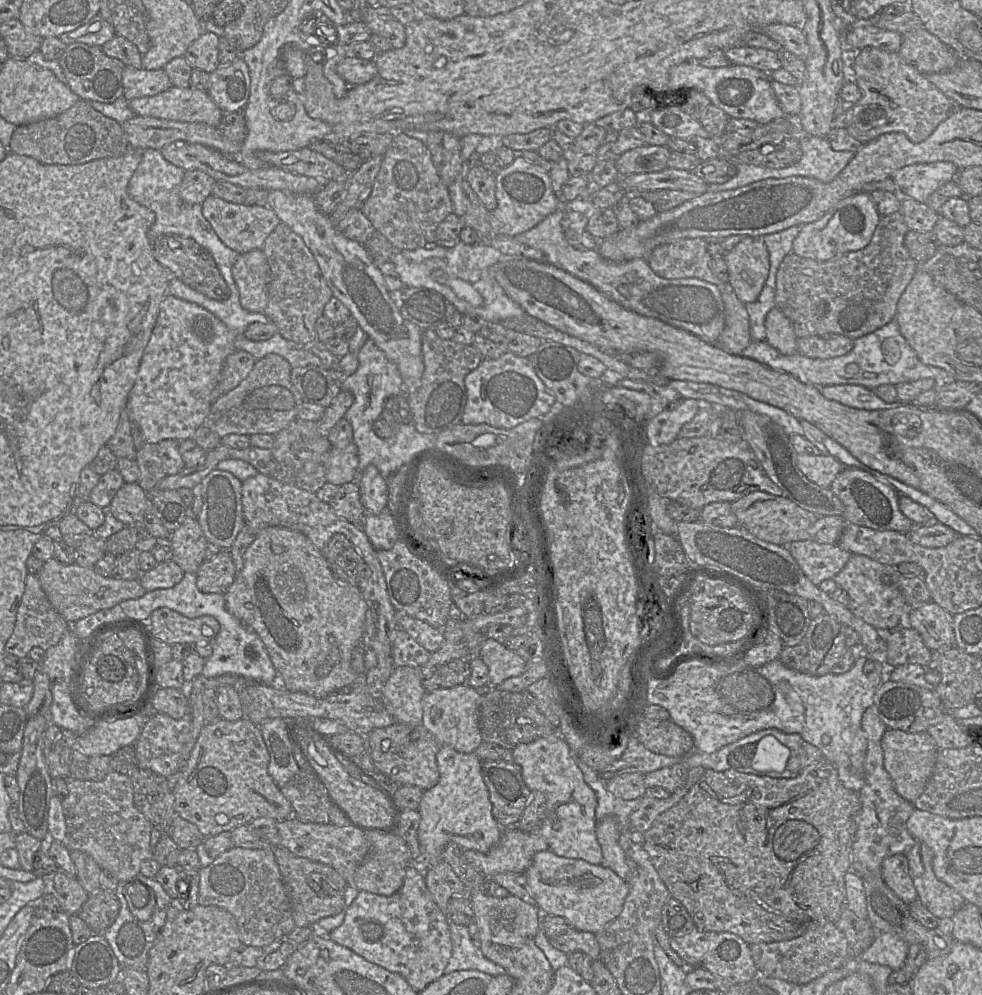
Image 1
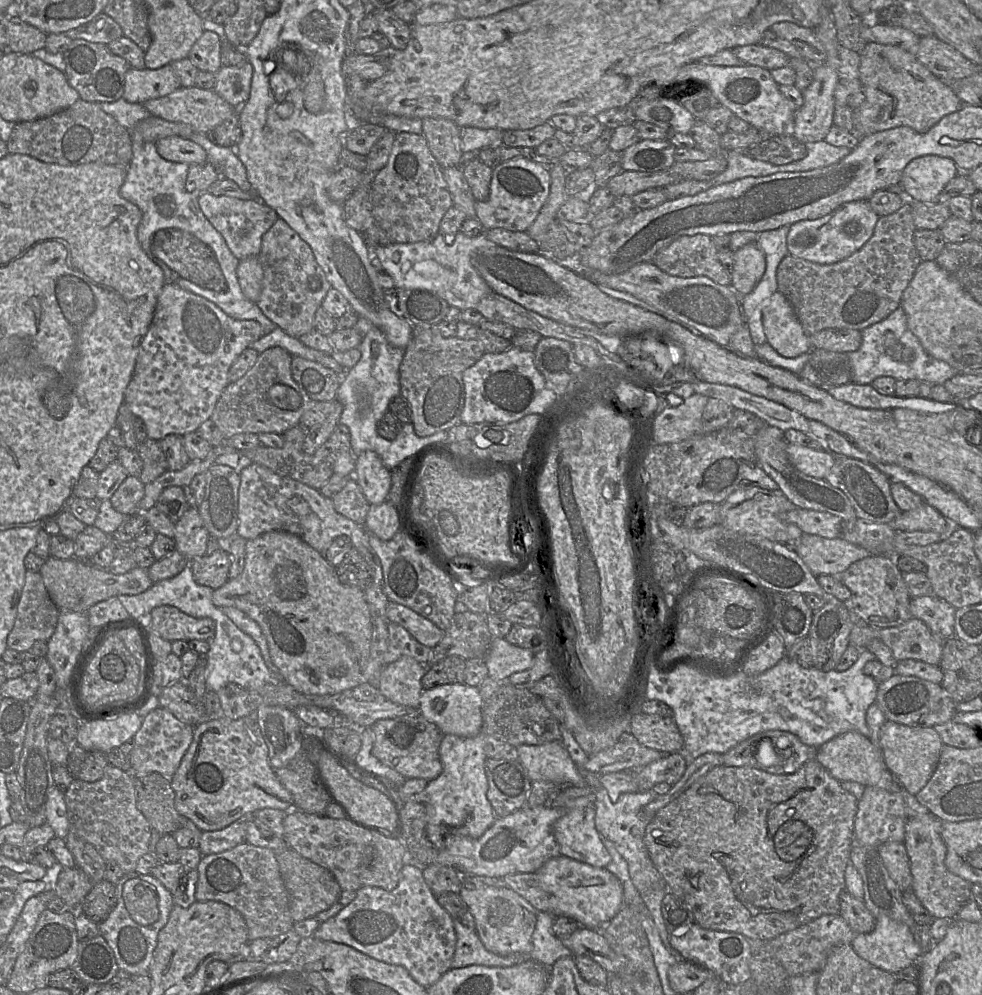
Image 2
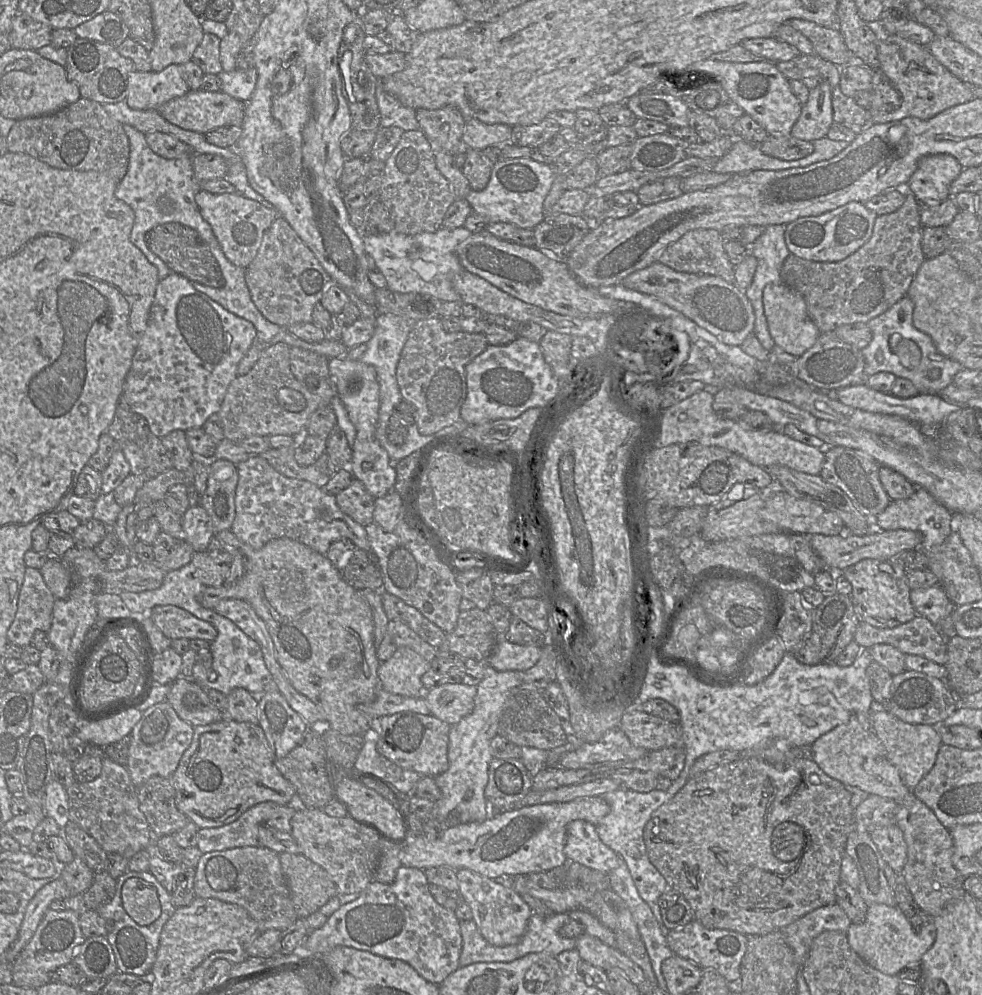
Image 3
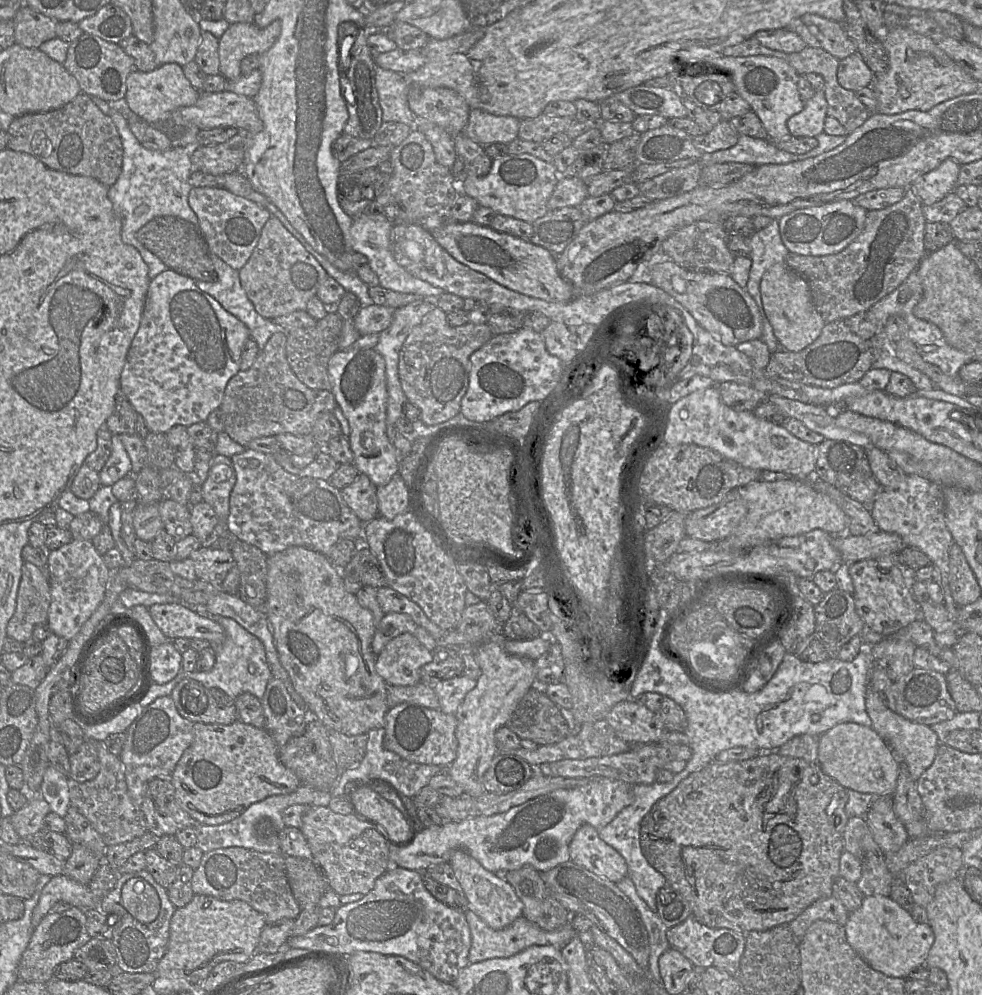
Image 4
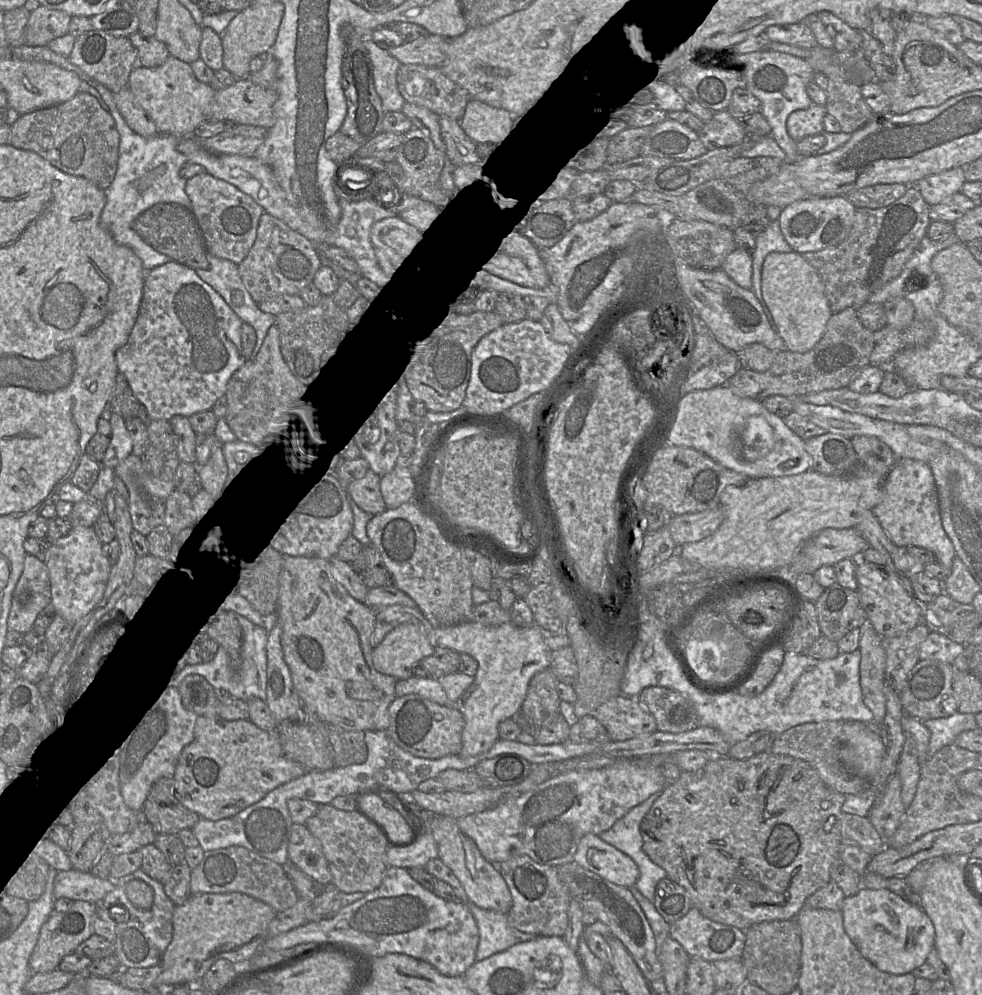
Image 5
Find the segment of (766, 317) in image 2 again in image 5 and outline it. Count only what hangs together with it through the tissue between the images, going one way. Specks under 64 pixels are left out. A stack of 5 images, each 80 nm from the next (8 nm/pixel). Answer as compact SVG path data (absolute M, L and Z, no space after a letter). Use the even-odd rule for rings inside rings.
M799 252L769 253L762 266L762 295L786 349L806 353L822 338L832 310L817 270Z

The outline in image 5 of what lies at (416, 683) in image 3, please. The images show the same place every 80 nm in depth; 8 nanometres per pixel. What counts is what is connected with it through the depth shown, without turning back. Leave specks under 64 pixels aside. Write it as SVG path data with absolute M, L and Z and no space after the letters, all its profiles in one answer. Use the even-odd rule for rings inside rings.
M402 623L372 650L372 661L379 673L406 680L413 676L418 662L433 652L434 647L422 625Z

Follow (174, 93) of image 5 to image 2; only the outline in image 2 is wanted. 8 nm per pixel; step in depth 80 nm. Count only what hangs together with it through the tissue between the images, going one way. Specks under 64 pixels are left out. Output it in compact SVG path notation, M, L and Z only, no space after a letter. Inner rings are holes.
M171 65L150 70L129 68L125 74L123 99L128 103L143 104L166 96L181 87Z

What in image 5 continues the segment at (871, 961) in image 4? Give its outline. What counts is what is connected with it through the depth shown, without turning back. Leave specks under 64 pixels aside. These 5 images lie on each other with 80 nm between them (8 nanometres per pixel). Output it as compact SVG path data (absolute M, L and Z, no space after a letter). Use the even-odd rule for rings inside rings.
M862 887L857 894L845 897L841 909L845 933L860 954L877 969L889 974L902 975L924 964L934 947L934 926L923 909L911 905L889 889L869 889Z

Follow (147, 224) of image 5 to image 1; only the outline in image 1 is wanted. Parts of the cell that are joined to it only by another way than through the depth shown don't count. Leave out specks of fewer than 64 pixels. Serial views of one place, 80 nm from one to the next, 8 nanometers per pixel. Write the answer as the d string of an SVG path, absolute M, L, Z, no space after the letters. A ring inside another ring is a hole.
M163 234L152 242L152 249L156 261L191 289L216 301L229 297L229 288L211 253L194 239L178 234Z

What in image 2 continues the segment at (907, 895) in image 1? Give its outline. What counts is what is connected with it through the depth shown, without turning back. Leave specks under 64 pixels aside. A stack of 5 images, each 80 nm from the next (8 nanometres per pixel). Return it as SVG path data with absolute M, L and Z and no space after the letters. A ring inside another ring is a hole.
M887 842L877 849L890 877L901 892L911 890L912 875L904 842Z

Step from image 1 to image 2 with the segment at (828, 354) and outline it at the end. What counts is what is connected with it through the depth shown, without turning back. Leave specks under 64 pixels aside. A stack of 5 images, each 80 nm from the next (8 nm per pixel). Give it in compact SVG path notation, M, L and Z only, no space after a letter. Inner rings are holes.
M829 328L810 335L811 350L851 353L859 349L861 342L861 331L855 329Z

